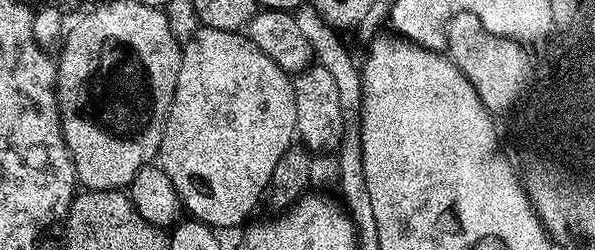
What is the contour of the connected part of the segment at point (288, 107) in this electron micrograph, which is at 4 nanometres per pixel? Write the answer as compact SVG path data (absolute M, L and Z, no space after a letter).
M198 27L195 30L195 33L181 46L180 75L176 75L176 91L166 116L166 126L162 132L162 142L158 148L156 161L164 171L164 175L172 179L172 187L176 187L180 195L183 210L193 220L203 221L215 231L223 231L222 229L230 229L233 225L240 224L257 207L258 200L271 188L270 180L272 171L276 171L276 163L280 163L284 151L288 151L288 147L295 144L298 124L294 83L291 74L285 73L276 63L272 63L272 59L268 59L268 55L264 55L264 51L260 51L260 47L256 47L256 43L252 43L252 39L245 32L216 31L205 27Z

